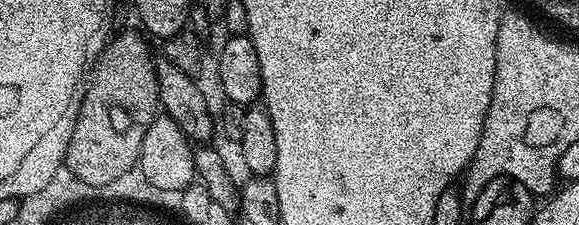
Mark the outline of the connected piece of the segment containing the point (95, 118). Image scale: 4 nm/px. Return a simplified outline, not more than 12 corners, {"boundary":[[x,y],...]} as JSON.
{"boundary":[[111,37],[64,164],[103,189],[137,167],[158,114],[153,49]]}

